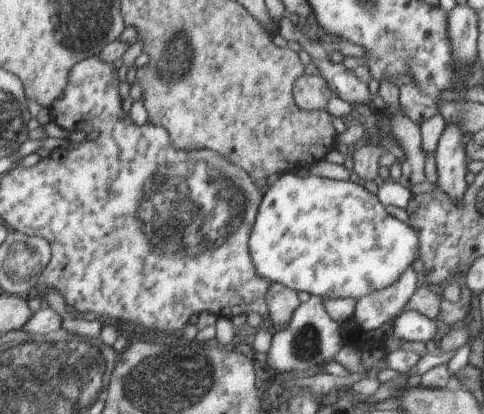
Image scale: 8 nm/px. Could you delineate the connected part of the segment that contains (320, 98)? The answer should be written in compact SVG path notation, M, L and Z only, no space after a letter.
M304 74L294 86L295 102L304 110L323 110L334 97L326 79L317 74Z

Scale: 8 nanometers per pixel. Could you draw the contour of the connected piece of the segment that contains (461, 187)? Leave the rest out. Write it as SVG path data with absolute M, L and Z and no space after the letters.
M456 122L445 124L436 154L434 154L438 175L436 186L446 191L451 198L456 198L456 202L460 204L468 188L468 182L466 182L468 160L464 146L462 146L462 138L464 136L460 130L460 124Z

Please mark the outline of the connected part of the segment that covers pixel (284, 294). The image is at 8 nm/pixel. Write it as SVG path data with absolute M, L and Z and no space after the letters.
M271 283L267 302L270 304L269 319L272 320L272 324L288 325L291 318L296 315L296 309L302 304L296 294L297 290L290 290L282 284Z

